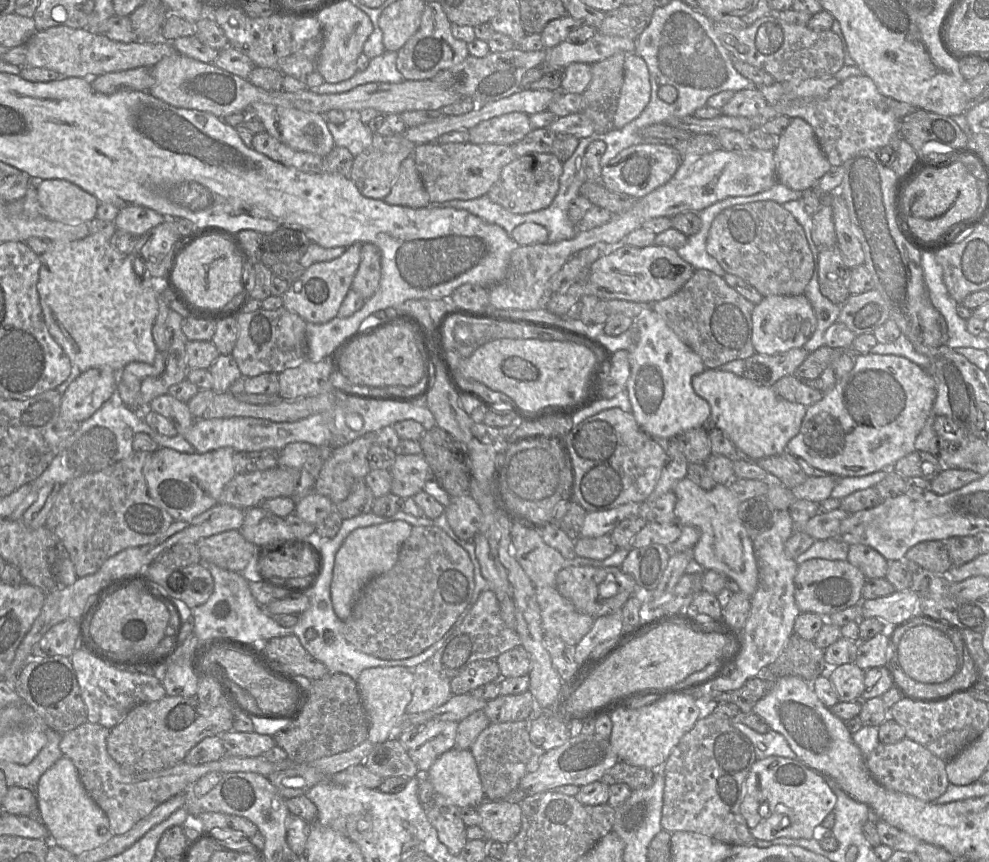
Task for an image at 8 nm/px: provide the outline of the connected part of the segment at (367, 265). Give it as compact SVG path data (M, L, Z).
M363 243L361 248L361 262L351 288L365 300L368 300L379 288L381 276L380 249L373 243Z

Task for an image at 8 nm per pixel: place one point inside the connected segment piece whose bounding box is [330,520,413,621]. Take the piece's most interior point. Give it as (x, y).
(369, 551)

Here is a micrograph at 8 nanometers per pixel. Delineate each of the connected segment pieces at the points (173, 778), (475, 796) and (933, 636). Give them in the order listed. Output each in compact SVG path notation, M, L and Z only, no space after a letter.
M86 721L75 729L62 734L60 749L63 753L63 756L66 756L72 760L78 770L79 777L84 788L91 796L91 798L107 815L114 835L120 835L127 832L139 820L149 815L152 810L154 810L163 802L178 794L186 793L186 791L189 791L192 785L194 785L201 777L203 777L207 773L215 771L223 773L253 772L267 777L275 771L293 768L298 765L289 763L287 759L281 762L270 762L266 760L262 755L258 757L226 756L220 760L210 761L203 764L188 764L182 761L174 766L162 770L149 772L142 775L126 775L122 772L119 765L111 758L107 751L107 738L109 736L109 733L110 729L106 728L105 726Z
M450 749L439 756L424 775L438 793L459 808L477 808L486 800L470 750Z
M919 625L908 629L898 644L898 661L904 672L922 683L942 683L950 679L957 669L957 653L946 634L933 626Z

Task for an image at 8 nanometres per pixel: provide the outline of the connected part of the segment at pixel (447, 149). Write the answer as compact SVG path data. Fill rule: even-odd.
M430 142L417 145L413 158L431 203L441 203L472 200L487 195L503 168L517 156L512 146L508 145Z

